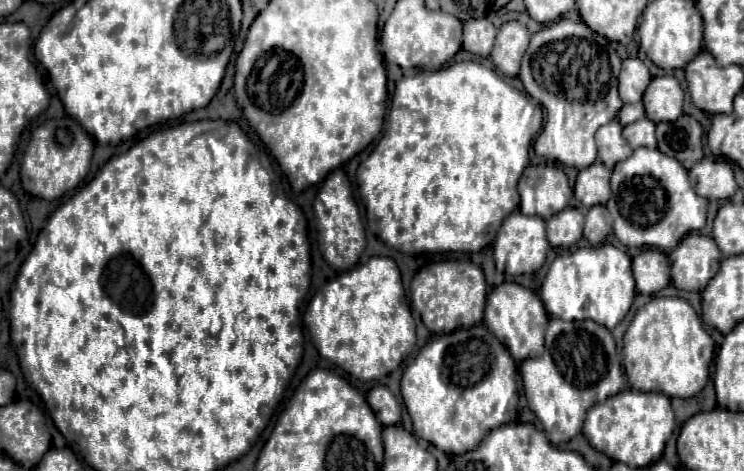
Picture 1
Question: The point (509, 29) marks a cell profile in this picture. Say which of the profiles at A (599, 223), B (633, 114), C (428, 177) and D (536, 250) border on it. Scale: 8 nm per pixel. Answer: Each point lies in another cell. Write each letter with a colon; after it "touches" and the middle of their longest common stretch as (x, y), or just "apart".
A: apart
B: apart
C: touches (505, 74)
D: apart

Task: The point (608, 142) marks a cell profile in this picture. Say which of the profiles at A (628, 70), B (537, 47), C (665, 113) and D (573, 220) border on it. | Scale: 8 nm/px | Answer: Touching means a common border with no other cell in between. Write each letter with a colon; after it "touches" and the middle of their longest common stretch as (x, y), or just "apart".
A: apart
B: touches (596, 133)
C: apart
D: apart

